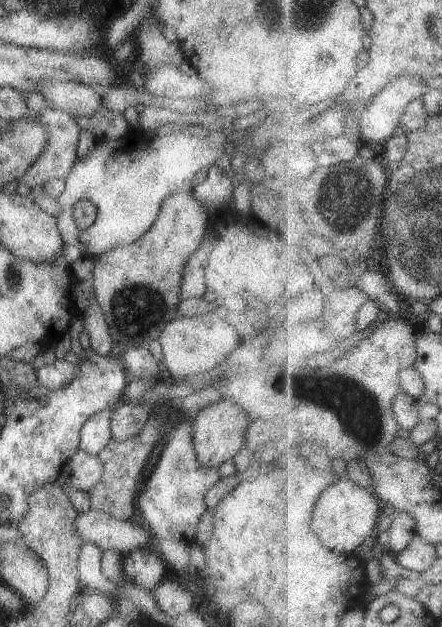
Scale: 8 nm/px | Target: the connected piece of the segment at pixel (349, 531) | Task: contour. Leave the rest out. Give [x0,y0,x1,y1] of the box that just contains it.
[312,477,383,554]

